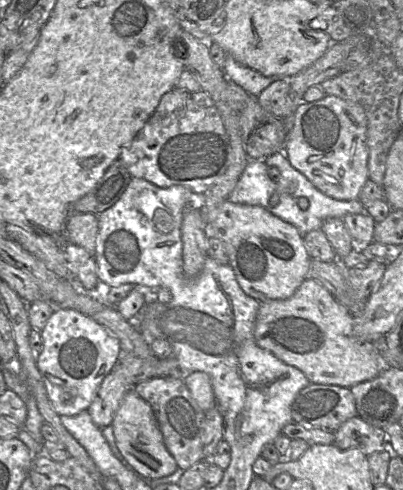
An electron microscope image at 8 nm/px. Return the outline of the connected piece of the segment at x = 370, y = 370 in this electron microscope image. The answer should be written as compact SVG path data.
M307 277L290 298L260 303L254 337L260 348L299 369L313 384L352 388L374 379L383 369L371 344L355 334L354 317L312 277Z

